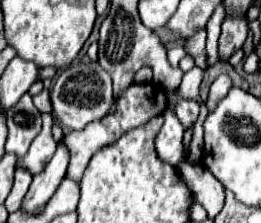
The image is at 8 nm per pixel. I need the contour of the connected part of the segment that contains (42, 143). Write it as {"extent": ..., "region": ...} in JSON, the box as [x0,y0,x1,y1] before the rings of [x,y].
{"extent":[20,113,56,175],"region":[[[44,113],[42,115],[42,121],[44,121],[42,123],[42,131],[34,137],[28,155],[20,159],[20,165],[24,169],[28,169],[32,175],[40,173],[46,167],[46,163],[50,161],[50,157],[54,155],[54,151],[56,151],[56,141],[52,139],[52,133],[50,133],[52,123],[54,123],[52,121],[52,115]]]}

